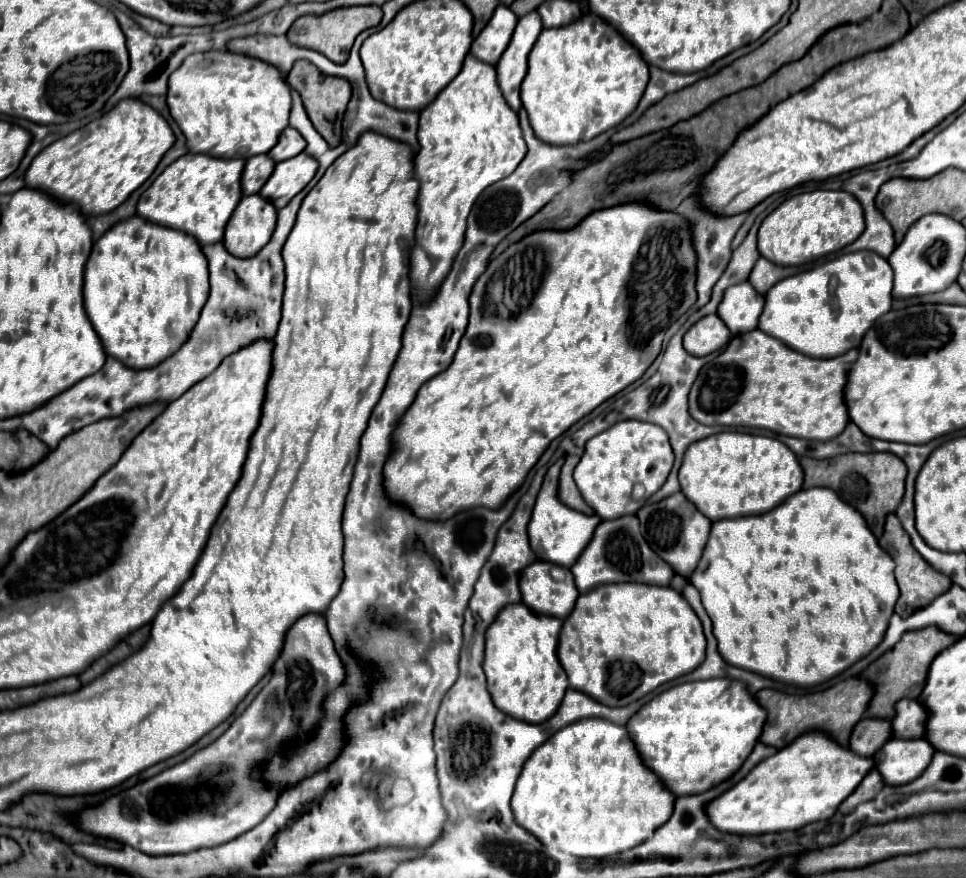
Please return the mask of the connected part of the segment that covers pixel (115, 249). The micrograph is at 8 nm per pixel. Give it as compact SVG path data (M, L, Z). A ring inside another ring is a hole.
M132 216L112 226L94 242L90 260L84 270L84 308L102 340L104 352L128 368L144 370L170 358L190 336L208 300L208 264L194 238L184 232L158 226L144 218Z

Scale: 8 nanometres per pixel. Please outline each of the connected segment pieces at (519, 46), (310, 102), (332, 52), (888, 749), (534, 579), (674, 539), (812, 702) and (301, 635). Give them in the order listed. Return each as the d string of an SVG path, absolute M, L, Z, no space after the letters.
M530 12L518 20L518 26L512 34L508 48L504 50L502 58L496 64L496 78L502 90L502 96L512 110L520 110L520 84L526 76L528 68L528 54L542 32L542 22L538 12Z
M298 60L294 68L288 74L288 84L298 90L302 104L308 112L308 118L312 120L314 128L320 132L320 136L330 144L338 146L340 144L340 134L342 134L342 116L346 110L346 104L350 100L350 82L344 78L336 76L326 76L322 74L312 62L308 60Z
M352 6L352 8L338 8L332 12L326 12L322 16L300 16L288 30L286 38L300 48L310 48L326 58L330 58L336 64L344 64L348 60L350 48L356 40L356 36L366 30L378 26L382 20L382 10L380 6Z
M890 738L876 754L874 768L878 768L882 780L890 786L908 784L918 778L930 764L934 748L926 738L918 740L896 740Z
M538 560L522 570L520 576L520 590L522 590L522 602L534 610L548 616L558 616L564 620L578 598L578 590L574 586L574 578L566 570L566 578L562 582L556 582L550 576L550 562Z
M676 492L656 504L642 506L636 516L640 518L640 532L646 538L646 542L650 544L650 548L662 560L666 560L674 568L674 572L688 578L694 572L702 556L712 522L702 512L698 512L696 506L682 492Z
M848 678L838 684L834 684L828 690L822 692L812 692L806 696L794 696L794 694L782 694L778 690L760 690L754 694L758 704L766 710L766 724L762 732L762 742L774 748L784 748L798 736L810 732L810 730L820 730L826 732L834 742L840 746L848 744L850 732L854 724L860 720L862 712L866 710L870 698L872 698L872 686L858 680L858 678Z
M306 614L298 618L286 632L284 648L278 660L274 662L268 686L260 690L260 694L252 700L244 714L240 714L240 718L236 718L232 726L216 742L198 750L188 760L160 772L150 780L122 790L94 806L86 806L78 812L68 814L68 822L90 836L116 840L120 844L138 848L140 852L146 852L150 856L186 854L200 848L214 848L234 840L236 836L260 824L266 818L266 814L276 806L276 796L270 790L266 790L266 786L250 778L252 766L258 760L266 760L266 756L270 756L282 744L294 744L306 738L318 722L322 700L332 688L336 688L342 682L342 676L344 666L334 648L334 640L326 628L326 618L322 614Z

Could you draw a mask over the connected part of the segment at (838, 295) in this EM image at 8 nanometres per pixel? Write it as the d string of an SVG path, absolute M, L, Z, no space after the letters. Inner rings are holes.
M876 252L844 254L824 262L822 266L816 266L808 272L790 276L774 284L774 288L766 292L766 304L764 304L764 312L760 316L758 328L806 356L834 358L848 352L850 348L860 346L870 326L890 310L890 302L892 302L890 292L892 292L892 268L886 258L878 256Z

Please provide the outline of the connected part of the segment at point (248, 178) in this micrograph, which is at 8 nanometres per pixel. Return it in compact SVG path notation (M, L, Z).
M258 154L252 156L250 160L246 160L244 172L242 172L242 194L258 194L260 188L264 186L264 182L270 178L270 174L274 172L274 160L270 160L266 154Z

